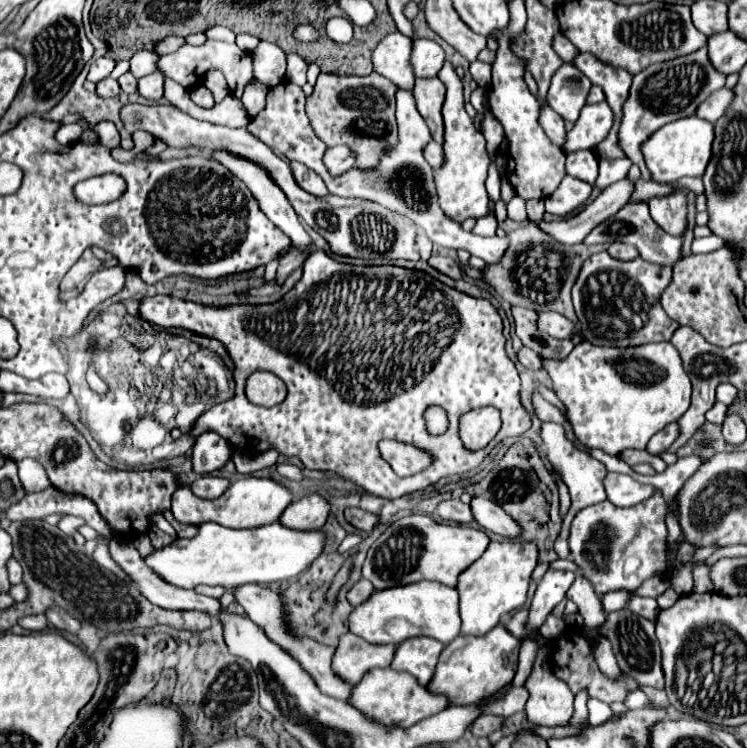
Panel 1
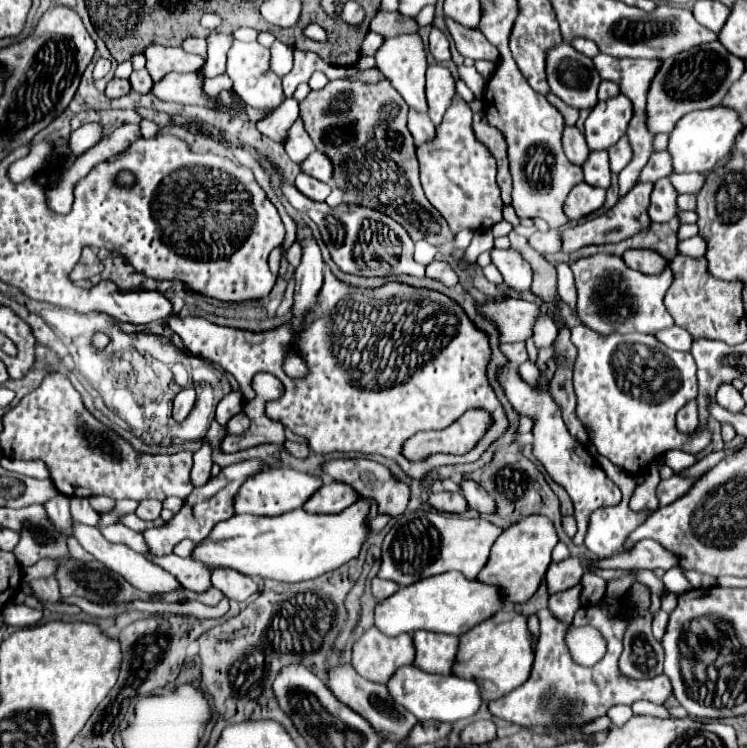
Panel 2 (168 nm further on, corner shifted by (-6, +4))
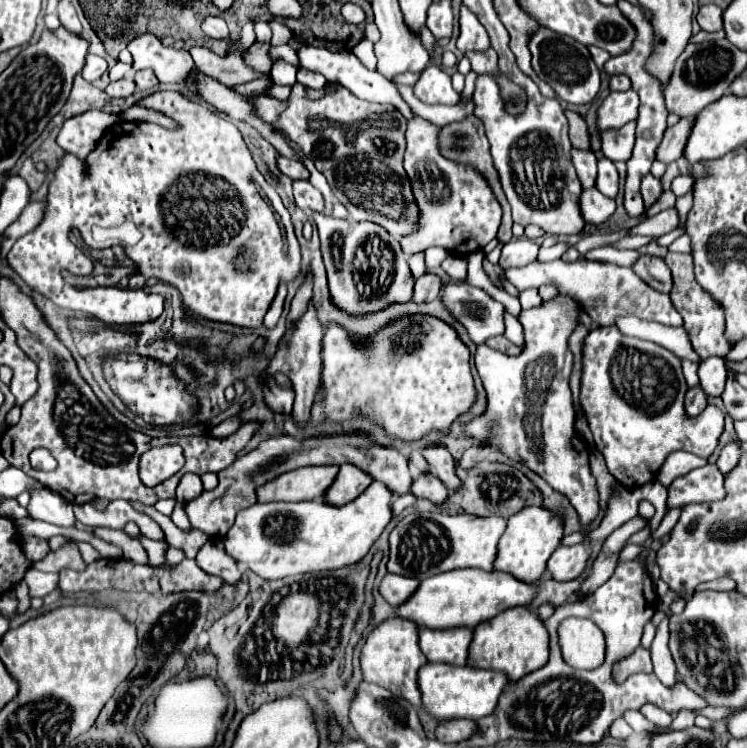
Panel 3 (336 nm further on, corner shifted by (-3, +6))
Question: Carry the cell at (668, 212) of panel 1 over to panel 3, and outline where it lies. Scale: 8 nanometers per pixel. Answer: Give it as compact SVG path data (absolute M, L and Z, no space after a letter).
M648 174L648 176L644 176L644 178L642 178L640 192L642 192L642 198L644 198L644 206L646 206L646 208L650 208L650 206L660 198L660 194L662 194L664 190L662 190L660 180L658 180L658 178L654 178L652 174Z

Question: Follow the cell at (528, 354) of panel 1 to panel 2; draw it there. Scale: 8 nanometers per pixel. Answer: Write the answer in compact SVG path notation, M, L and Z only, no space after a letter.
M513 342L513 344L501 344L499 346L499 350L503 352L503 356L511 362L511 364L515 364L515 366L519 366L525 358L527 358L527 350L525 350L525 342Z

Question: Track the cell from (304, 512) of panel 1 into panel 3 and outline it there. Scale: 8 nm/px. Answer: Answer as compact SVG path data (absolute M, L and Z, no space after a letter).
M344 464L338 470L336 480L324 494L324 502L330 506L344 506L362 494L372 484L372 478L352 464Z

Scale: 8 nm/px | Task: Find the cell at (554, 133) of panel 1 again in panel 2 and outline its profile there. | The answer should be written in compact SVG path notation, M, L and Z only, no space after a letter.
M565 128L563 132L563 148L565 148L565 154L567 158L577 164L577 166L583 166L587 156L589 156L589 148L587 148L587 142L583 138L583 134L577 130L577 128Z

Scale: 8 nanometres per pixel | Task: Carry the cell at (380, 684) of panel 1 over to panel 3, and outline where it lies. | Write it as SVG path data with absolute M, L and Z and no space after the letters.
M424 664L418 670L418 690L422 696L424 712L436 720L454 720L468 718L480 720L488 716L500 696L500 690L506 686L506 676L494 670L476 670L468 666L448 666L448 664Z

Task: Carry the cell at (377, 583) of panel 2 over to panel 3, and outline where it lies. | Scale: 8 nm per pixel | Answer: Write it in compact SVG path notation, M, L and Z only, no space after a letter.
M386 574L380 582L380 594L382 598L396 608L400 602L404 602L414 590L416 590L418 582L416 578L404 578L404 576L396 576L396 574Z

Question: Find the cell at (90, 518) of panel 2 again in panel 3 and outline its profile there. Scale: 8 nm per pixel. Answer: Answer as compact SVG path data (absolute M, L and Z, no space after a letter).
M138 534L138 540L140 540L140 544L146 548L148 558L150 558L150 562L152 562L154 566L164 564L164 550L168 548L168 544L166 544L166 542L164 542L164 544L160 544L160 542L156 542L156 540L144 538L144 534Z

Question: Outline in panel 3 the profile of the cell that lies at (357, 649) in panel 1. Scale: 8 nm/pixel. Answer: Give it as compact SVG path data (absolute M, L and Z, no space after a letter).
M386 618L380 622L366 638L360 656L360 668L366 682L378 684L382 688L392 690L392 694L405 698L411 704L423 709L420 692L417 685L417 672L424 666L426 658L418 648L418 628L416 624L400 618Z

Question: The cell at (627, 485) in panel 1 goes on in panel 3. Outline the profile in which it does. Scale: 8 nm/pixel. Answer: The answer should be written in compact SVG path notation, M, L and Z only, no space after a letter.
M708 462L668 486L668 508L680 508L692 502L714 502L724 498L724 478L716 464Z

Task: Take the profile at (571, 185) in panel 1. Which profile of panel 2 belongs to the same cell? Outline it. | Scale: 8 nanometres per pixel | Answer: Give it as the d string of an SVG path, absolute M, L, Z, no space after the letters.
M577 184L565 200L565 214L571 220L579 220L605 206L605 190L589 184Z

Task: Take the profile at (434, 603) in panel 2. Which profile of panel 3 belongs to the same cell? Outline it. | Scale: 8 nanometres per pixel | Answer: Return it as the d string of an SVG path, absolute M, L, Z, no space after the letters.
M450 570L448 574L436 574L420 582L418 590L394 608L398 618L414 622L418 628L474 628L500 614L506 608L528 604L536 596L536 586L518 582L506 572L484 572L484 570Z

